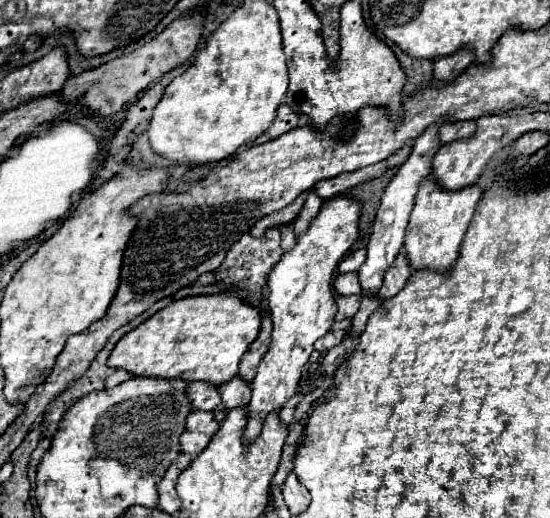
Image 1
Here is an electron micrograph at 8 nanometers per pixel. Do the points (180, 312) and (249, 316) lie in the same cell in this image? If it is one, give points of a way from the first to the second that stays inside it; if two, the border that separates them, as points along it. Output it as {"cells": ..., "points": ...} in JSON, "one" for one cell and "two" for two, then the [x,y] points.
{"cells":"one","points":[[216,318]]}

